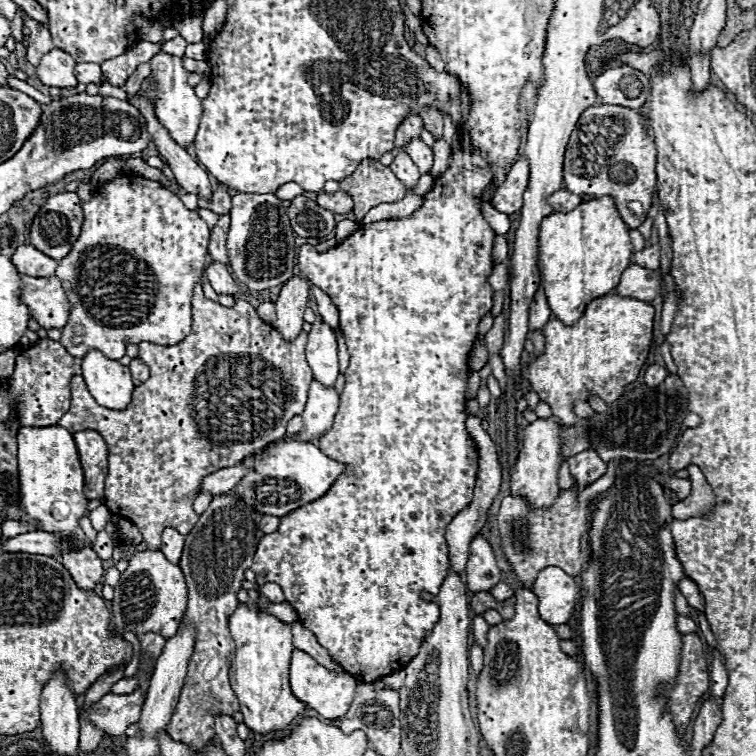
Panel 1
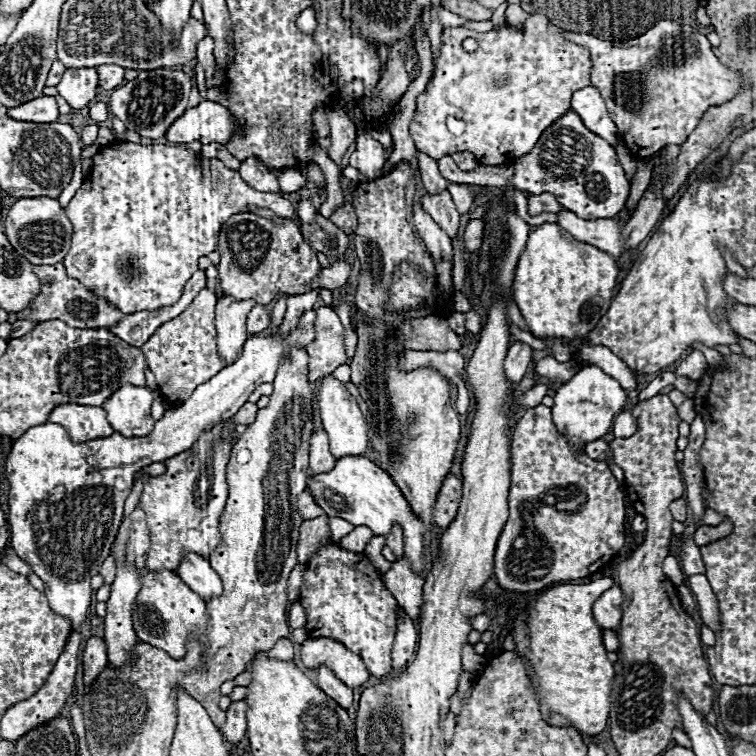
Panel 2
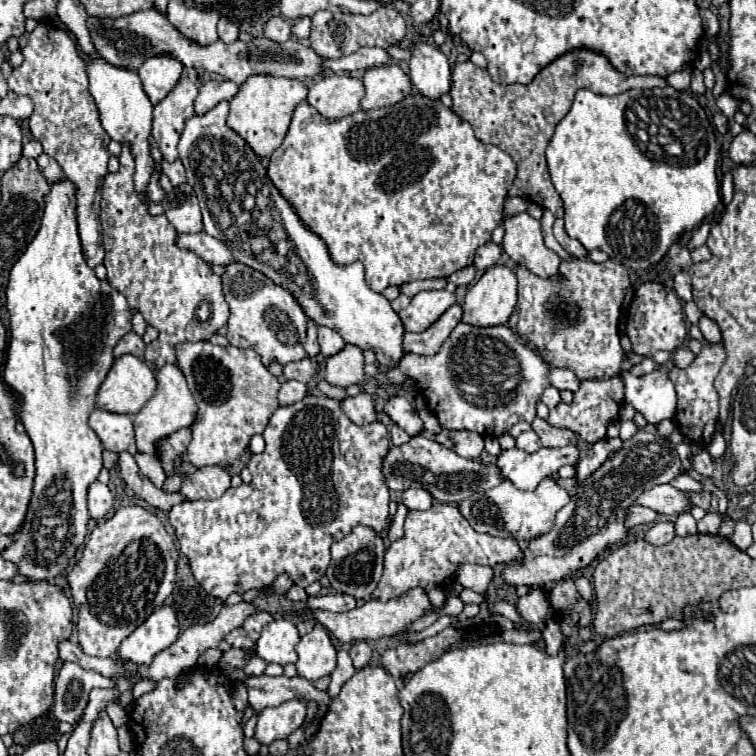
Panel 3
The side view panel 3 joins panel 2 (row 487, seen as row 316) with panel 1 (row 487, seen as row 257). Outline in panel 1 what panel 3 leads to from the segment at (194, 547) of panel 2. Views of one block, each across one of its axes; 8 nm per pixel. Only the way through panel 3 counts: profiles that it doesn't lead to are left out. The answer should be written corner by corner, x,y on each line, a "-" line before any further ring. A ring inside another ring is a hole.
200,284
194,286
192,318
192,332
174,346
160,346
152,342
138,344
138,358
150,368
150,378
134,388
126,410
108,410
100,406
90,396
84,378
76,374
70,380
70,410
58,422
70,432
98,430
98,434
106,438
110,450
106,506
112,514
118,514
138,526
148,550
160,548
160,534
166,526
176,528
184,536
196,526
198,514
192,508
192,500
204,476
236,466
252,452
286,436
286,424
292,416
302,414
308,386
314,380
304,358
308,332
302,330
294,340
284,340
272,324
258,318
254,306
244,300
236,300
232,308
226,308
206,298

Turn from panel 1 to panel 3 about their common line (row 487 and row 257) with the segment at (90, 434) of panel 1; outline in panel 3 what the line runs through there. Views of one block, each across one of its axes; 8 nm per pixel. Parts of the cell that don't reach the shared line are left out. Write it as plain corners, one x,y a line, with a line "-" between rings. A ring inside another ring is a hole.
44,20
38,22
38,28
30,34
28,44
22,48
24,62
14,68
8,76
8,86
16,94
24,94
34,102
34,112
30,116
30,132
44,146
44,152
56,158
64,176
78,186
78,232
82,240
82,252
86,264
96,268
104,260
102,228
100,228
100,198
102,198
102,180
108,174
108,142
98,108
88,92
88,76
84,68
84,58
78,54
76,40
62,28
56,28

